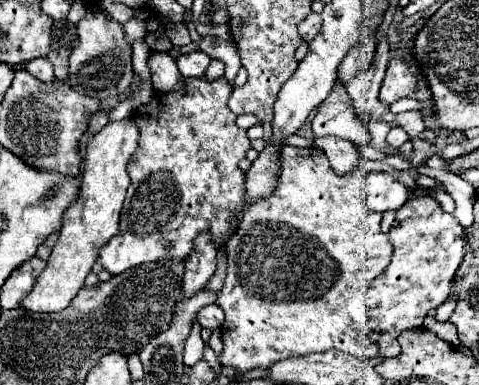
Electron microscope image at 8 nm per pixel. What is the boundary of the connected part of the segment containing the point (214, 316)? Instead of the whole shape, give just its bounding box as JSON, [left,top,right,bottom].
[196,303,224,331]

